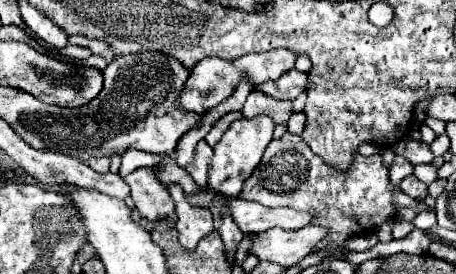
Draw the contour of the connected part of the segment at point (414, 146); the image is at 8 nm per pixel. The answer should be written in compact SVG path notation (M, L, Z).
M409 140L405 144L403 154L411 164L423 164L423 162L431 162L435 158L431 148L429 148L429 144L425 144L421 140Z

